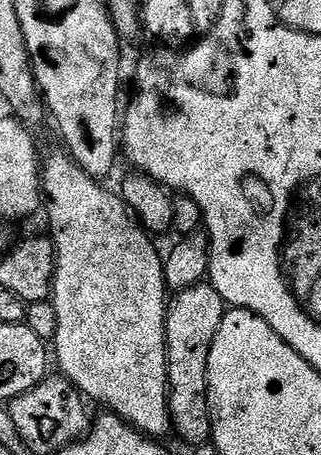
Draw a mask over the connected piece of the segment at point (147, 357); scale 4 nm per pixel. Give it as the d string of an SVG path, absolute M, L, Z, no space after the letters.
M59 151L60 153L52 153L49 157L45 156L42 161L42 197L46 202L46 213L48 209L48 229L52 232L52 237L50 236L51 244L54 246L54 268L52 270L52 291L50 294L50 300L54 311L56 312L56 336L54 338L54 361L60 364L59 372L63 376L67 377L68 382L78 390L81 395L83 395L89 402L97 401L98 404L104 405L103 407L109 413L115 413L117 417L120 417L125 421L126 424L132 426L133 429L137 429L139 433L143 433L145 437L150 437L153 439L164 439L162 437L169 436L172 433L172 420L168 414L168 352L166 351L166 327L164 326L164 315L166 312L166 286L164 283L164 263L161 254L156 254L156 249L152 246L153 238L149 236L143 228L138 227L137 222L134 220L133 214L130 212L127 205L124 204L124 200L121 196L117 195L115 192L112 193L108 189L103 189L101 182L95 177L86 175L86 171L82 171L82 167L78 167L78 163L73 161L71 157L68 156L67 152Z

